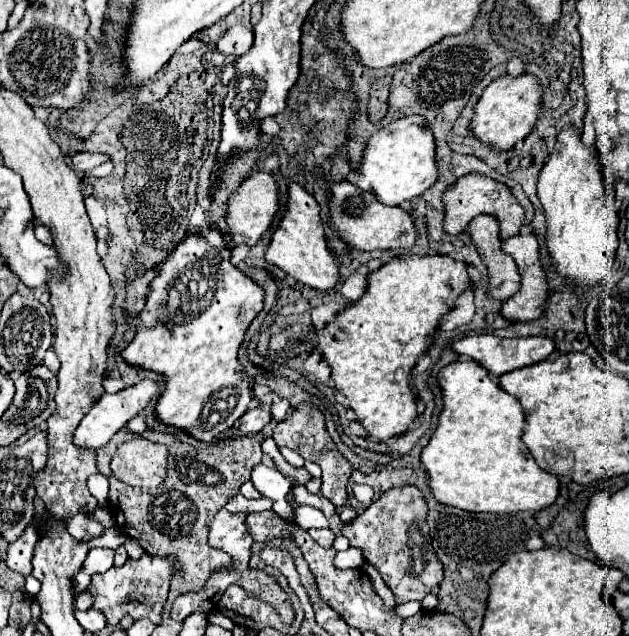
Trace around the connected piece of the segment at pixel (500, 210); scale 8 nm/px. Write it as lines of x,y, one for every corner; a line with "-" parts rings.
469,173
463,175
451,189
447,189
445,193
445,231
447,233
463,233
467,229
467,225
473,221
473,217
481,215
481,213
489,213
495,215
501,221
501,237
509,239
513,235
517,235
521,231
521,225
525,221
525,209
521,207
521,203
515,199
513,191
505,185
499,183
487,175
479,175
479,173

